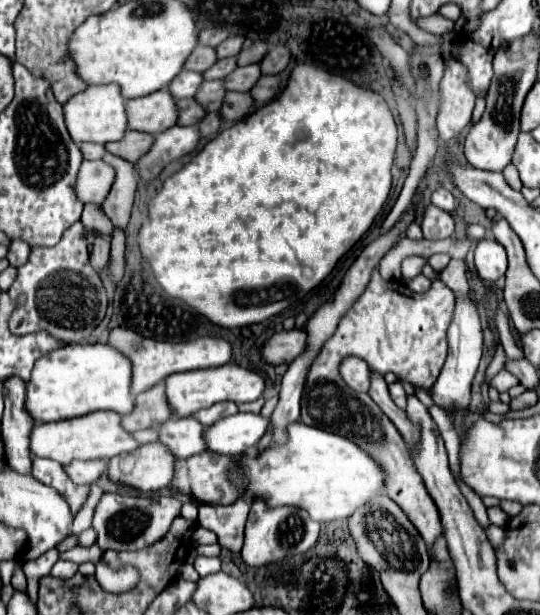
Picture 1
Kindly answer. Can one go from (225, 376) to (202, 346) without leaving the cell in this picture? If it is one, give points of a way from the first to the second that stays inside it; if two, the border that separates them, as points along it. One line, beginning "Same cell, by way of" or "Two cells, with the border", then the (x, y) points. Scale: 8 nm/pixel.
Two cells, with the border (164, 381), (167, 380), (169, 375), (174, 375), (175, 373), (226, 366), (227, 363), (232, 362)

